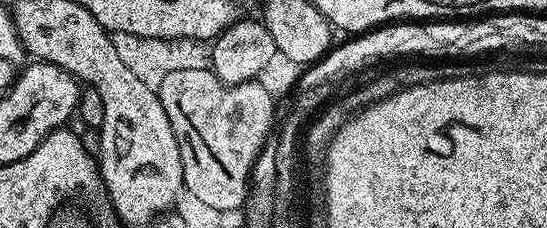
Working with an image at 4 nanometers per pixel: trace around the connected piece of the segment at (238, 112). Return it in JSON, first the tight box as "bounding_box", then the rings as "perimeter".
{"bounding_box":[157,69,276,211],"perimeter":[[[183,69],[174,73],[168,73],[164,77],[157,90],[160,97],[160,105],[164,105],[164,113],[168,113],[168,125],[172,125],[172,133],[176,133],[176,145],[180,145],[180,165],[182,166],[182,186],[198,203],[203,203],[206,207],[211,207],[214,211],[234,211],[243,206],[246,201],[246,195],[250,191],[250,170],[254,168],[256,157],[260,149],[271,138],[270,126],[274,123],[274,105],[276,99],[269,95],[268,90],[257,81],[249,83],[225,83],[216,77],[213,70],[204,69]]]}

